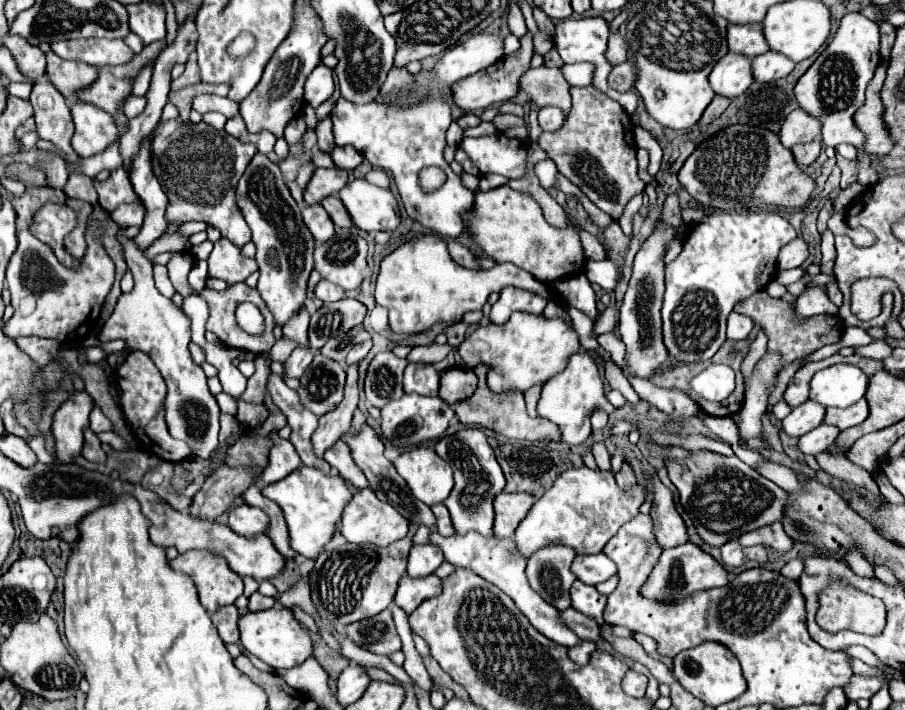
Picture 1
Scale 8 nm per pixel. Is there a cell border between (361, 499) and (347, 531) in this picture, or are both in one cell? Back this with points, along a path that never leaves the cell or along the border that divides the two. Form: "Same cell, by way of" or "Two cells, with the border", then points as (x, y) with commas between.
Same cell, by way of (370, 518)

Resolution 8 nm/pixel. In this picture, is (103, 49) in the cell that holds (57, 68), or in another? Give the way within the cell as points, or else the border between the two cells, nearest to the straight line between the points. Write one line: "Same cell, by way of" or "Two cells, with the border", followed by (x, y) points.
Two cells, with the border (52, 51), (54, 51), (60, 58), (71, 61), (85, 62), (86, 64), (91, 64), (92, 66), (98, 68)

